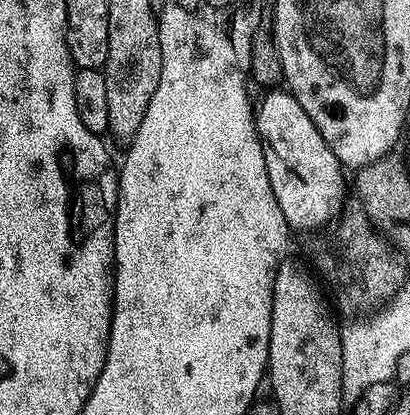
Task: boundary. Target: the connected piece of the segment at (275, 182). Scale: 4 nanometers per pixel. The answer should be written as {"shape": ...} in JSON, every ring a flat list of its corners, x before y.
{"shape":[[283,88,265,92,255,106,254,116,262,155,266,155,266,175,270,175,270,187,274,190,274,199,278,199,278,207,282,207,286,223,293,230,327,226,346,203,345,170,340,160,330,151,326,139,322,139,310,115,302,111,302,103]]}

